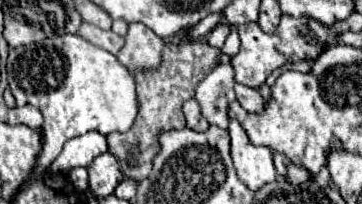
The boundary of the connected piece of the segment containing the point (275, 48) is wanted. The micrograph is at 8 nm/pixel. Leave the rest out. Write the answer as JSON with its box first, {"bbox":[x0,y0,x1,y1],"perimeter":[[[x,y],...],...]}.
{"bbox":[232,16,336,88],"perimeter":[[[282,16],[282,22],[278,26],[278,34],[264,34],[262,28],[254,22],[238,26],[238,34],[242,40],[240,52],[232,58],[232,68],[234,68],[234,78],[240,84],[258,88],[260,84],[266,82],[268,74],[272,74],[276,68],[284,66],[286,62],[298,62],[298,60],[314,60],[326,46],[336,44],[336,34],[330,32],[328,26],[318,24],[310,18],[286,18]]]}

